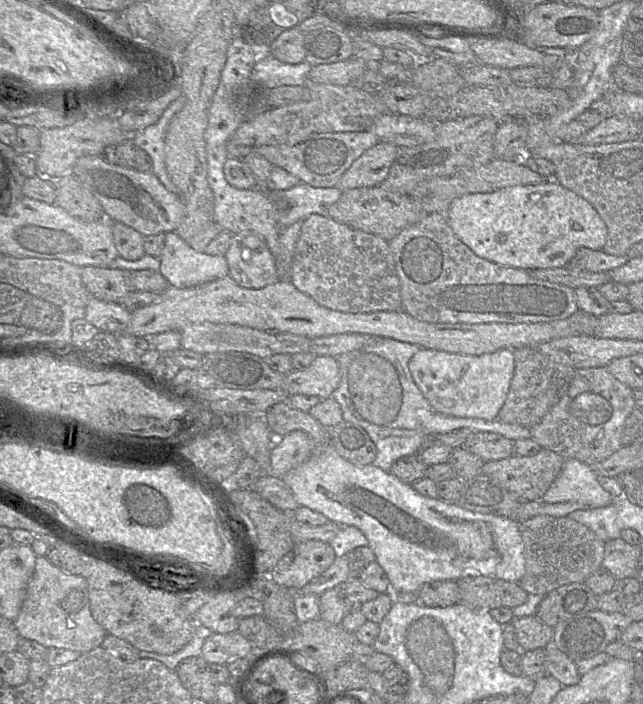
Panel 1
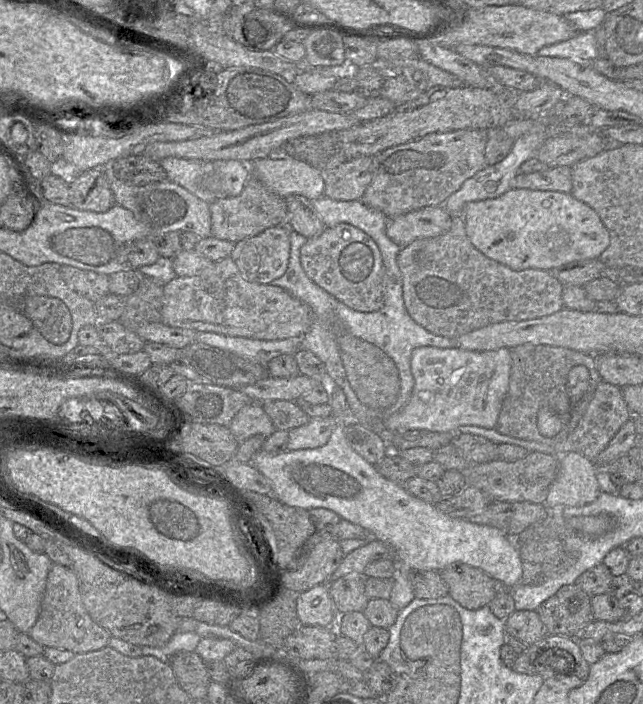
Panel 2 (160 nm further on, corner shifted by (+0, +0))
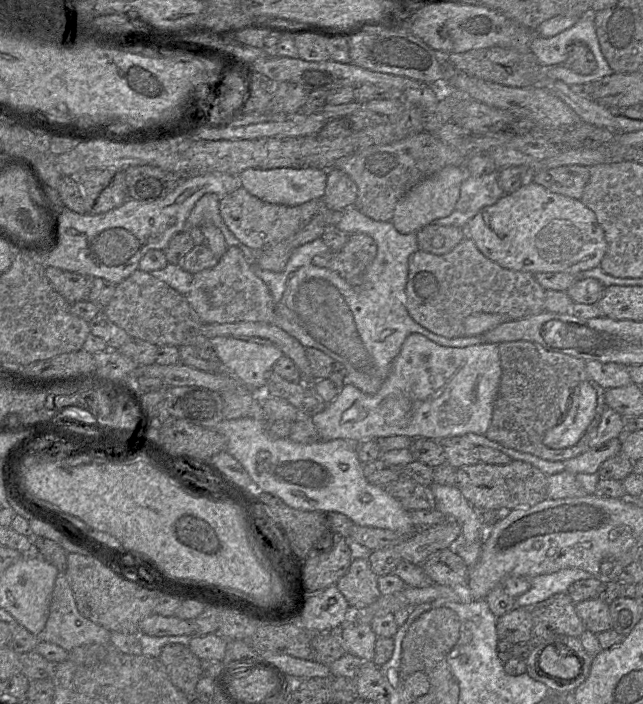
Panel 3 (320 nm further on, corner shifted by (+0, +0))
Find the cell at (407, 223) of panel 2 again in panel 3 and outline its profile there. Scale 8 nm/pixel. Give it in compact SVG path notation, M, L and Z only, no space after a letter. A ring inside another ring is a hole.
M426 225L416 232L418 250L443 255L451 252L465 237L466 228Z

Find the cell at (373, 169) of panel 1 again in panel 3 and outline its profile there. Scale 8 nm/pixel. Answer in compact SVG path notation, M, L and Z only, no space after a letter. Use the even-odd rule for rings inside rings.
M331 168L327 170L327 180L323 206L329 211L341 211L353 206L358 195L358 188L354 181L342 170Z

